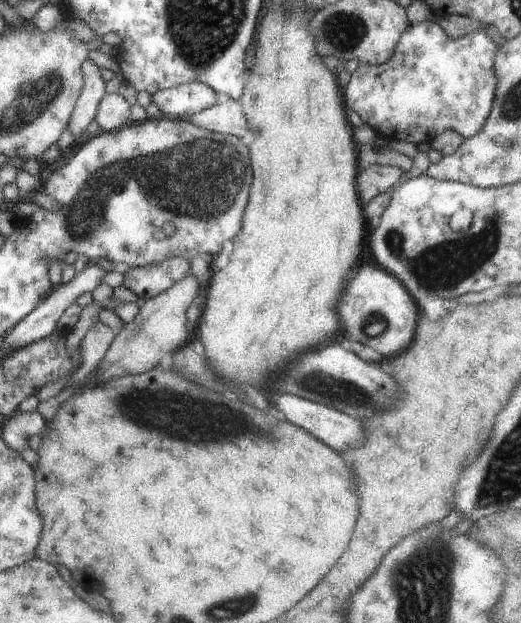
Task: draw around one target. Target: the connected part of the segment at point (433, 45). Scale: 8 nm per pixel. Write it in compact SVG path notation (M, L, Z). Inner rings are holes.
M434 20L408 24L395 43L393 54L381 64L358 64L342 91L342 102L353 110L379 136L388 140L404 140L417 144L429 144L433 137L444 130L453 130L464 139L481 130L491 104L497 78L493 74L493 56L497 43L491 29L465 34L461 38L449 38Z

